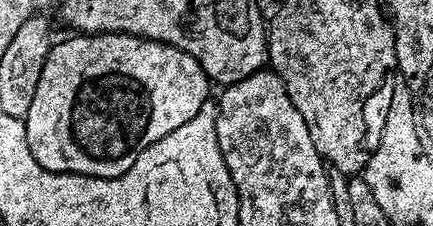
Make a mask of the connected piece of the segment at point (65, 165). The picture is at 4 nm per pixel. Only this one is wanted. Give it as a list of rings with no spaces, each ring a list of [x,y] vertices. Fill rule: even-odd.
[[[102,32],[99,34],[75,34],[69,40],[61,44],[53,43],[48,49],[48,57],[42,66],[42,74],[36,83],[34,100],[30,102],[28,115],[24,117],[24,129],[26,130],[26,142],[30,146],[30,154],[42,166],[51,172],[73,172],[76,176],[97,176],[98,178],[114,178],[126,174],[130,166],[138,158],[142,150],[146,150],[154,142],[166,138],[178,126],[190,122],[194,114],[200,112],[200,107],[209,99],[208,84],[209,77],[205,76],[200,64],[188,52],[180,48],[173,48],[171,44],[161,44],[159,40],[146,40],[143,36],[130,36],[126,32]]]

